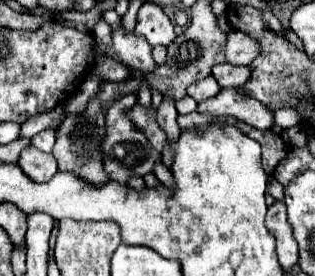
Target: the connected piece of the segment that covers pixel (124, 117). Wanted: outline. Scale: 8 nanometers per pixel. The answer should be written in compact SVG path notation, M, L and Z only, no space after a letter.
M125 95L107 111L107 139L103 143L103 163L109 177L121 185L129 183L131 177L145 177L153 173L155 165L161 161L161 153L149 143L145 133L129 119L129 109L137 103L135 95Z

